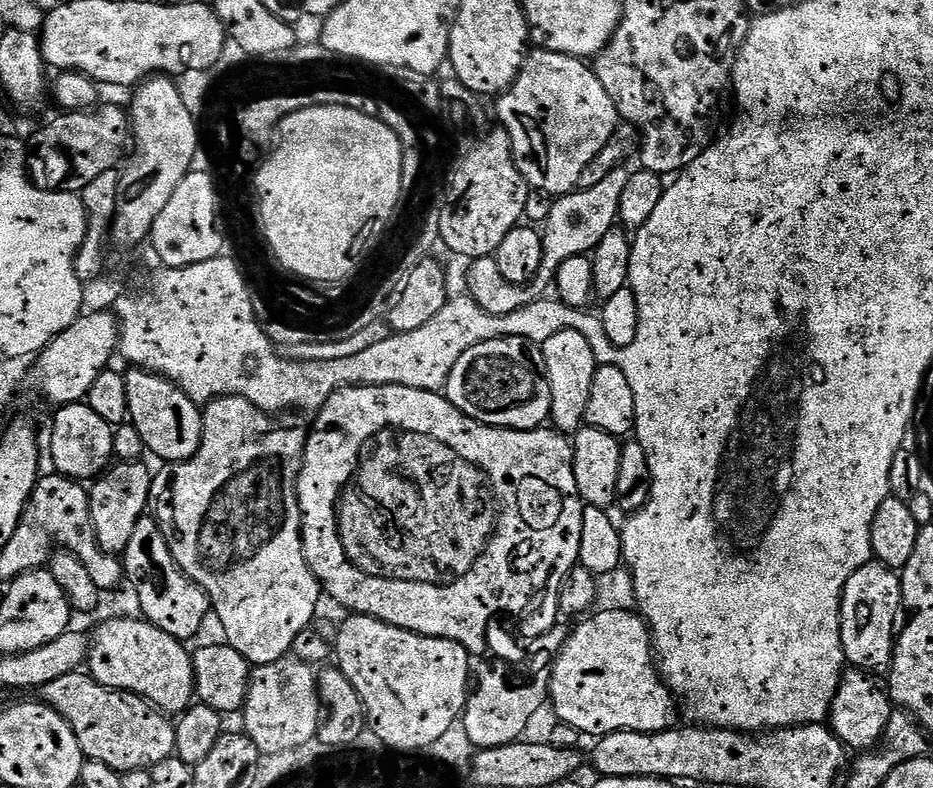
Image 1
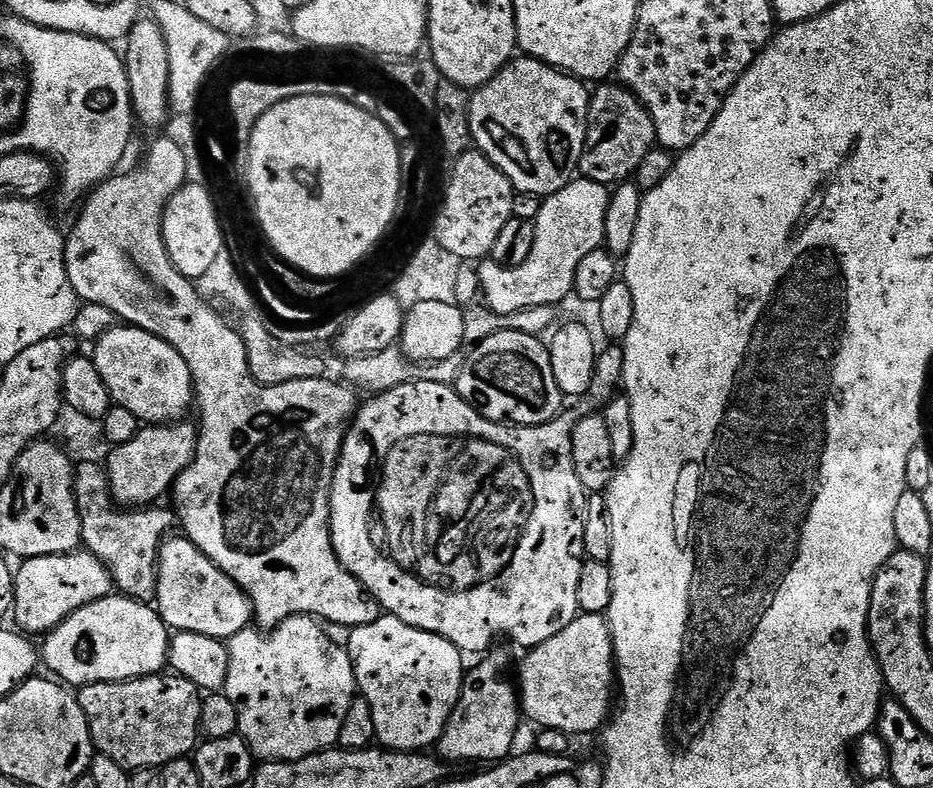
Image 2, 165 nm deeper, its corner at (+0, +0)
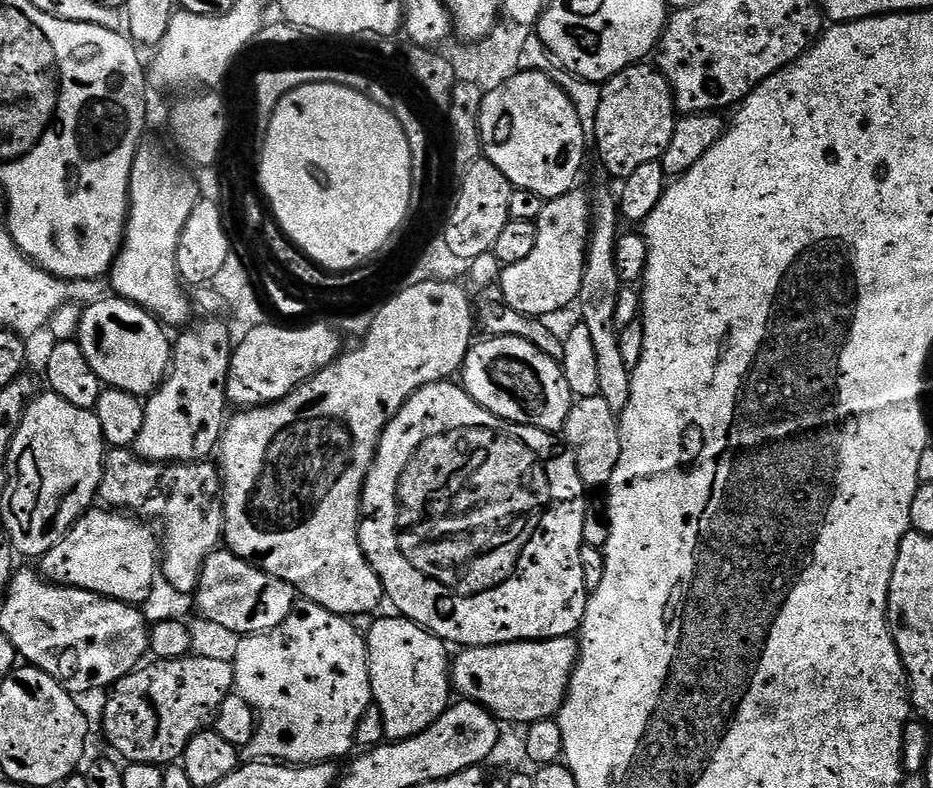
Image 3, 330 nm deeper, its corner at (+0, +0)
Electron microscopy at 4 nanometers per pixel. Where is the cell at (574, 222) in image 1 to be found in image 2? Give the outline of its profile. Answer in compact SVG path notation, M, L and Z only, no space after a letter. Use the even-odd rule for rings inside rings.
M583 178L573 179L572 183L567 184L562 190L558 190L552 196L543 197L540 215L534 221L536 238L530 258L526 258L522 266L513 268L505 268L503 264L498 264L491 258L485 259L479 265L479 268L481 267L480 288L484 291L483 303L487 308L492 312L497 312L499 316L509 317L519 312L529 312L531 308L560 306L568 295L571 297L576 286L578 262L582 262L582 258L586 258L590 250L603 245L609 197L609 185Z

